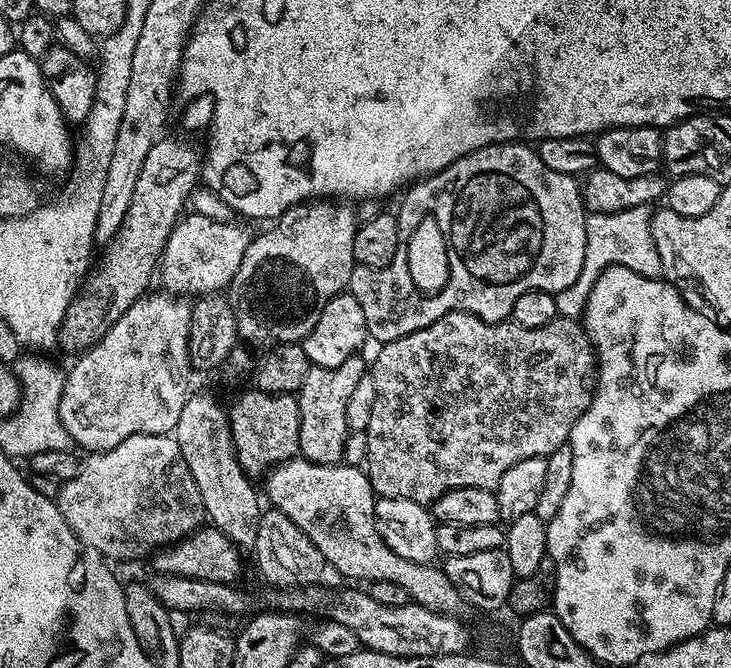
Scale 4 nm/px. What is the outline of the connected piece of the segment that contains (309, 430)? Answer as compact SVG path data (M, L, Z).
M353 354L339 364L337 368L322 368L319 366L309 367L306 374L306 382L302 382L298 399L300 402L300 451L303 459L315 464L339 464L344 457L344 439L350 435L347 424L347 403L359 380L366 374L366 360L364 364L363 355Z

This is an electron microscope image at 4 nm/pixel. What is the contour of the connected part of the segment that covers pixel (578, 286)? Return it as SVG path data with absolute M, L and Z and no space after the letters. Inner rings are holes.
M629 210L626 212L594 212L587 217L586 258L582 266L582 274L578 274L572 288L555 293L556 311L561 317L579 317L591 297L592 287L613 266L653 278L661 275L660 259L658 258L658 250L652 241L651 227L640 228L636 216L635 211Z

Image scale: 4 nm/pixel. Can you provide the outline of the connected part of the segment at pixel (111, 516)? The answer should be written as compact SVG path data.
M172 434L131 436L110 450L85 455L78 474L63 481L61 488L64 489L58 495L58 503L70 530L74 530L84 544L89 544L112 562L147 557L153 550L189 536L206 520L202 496Z

